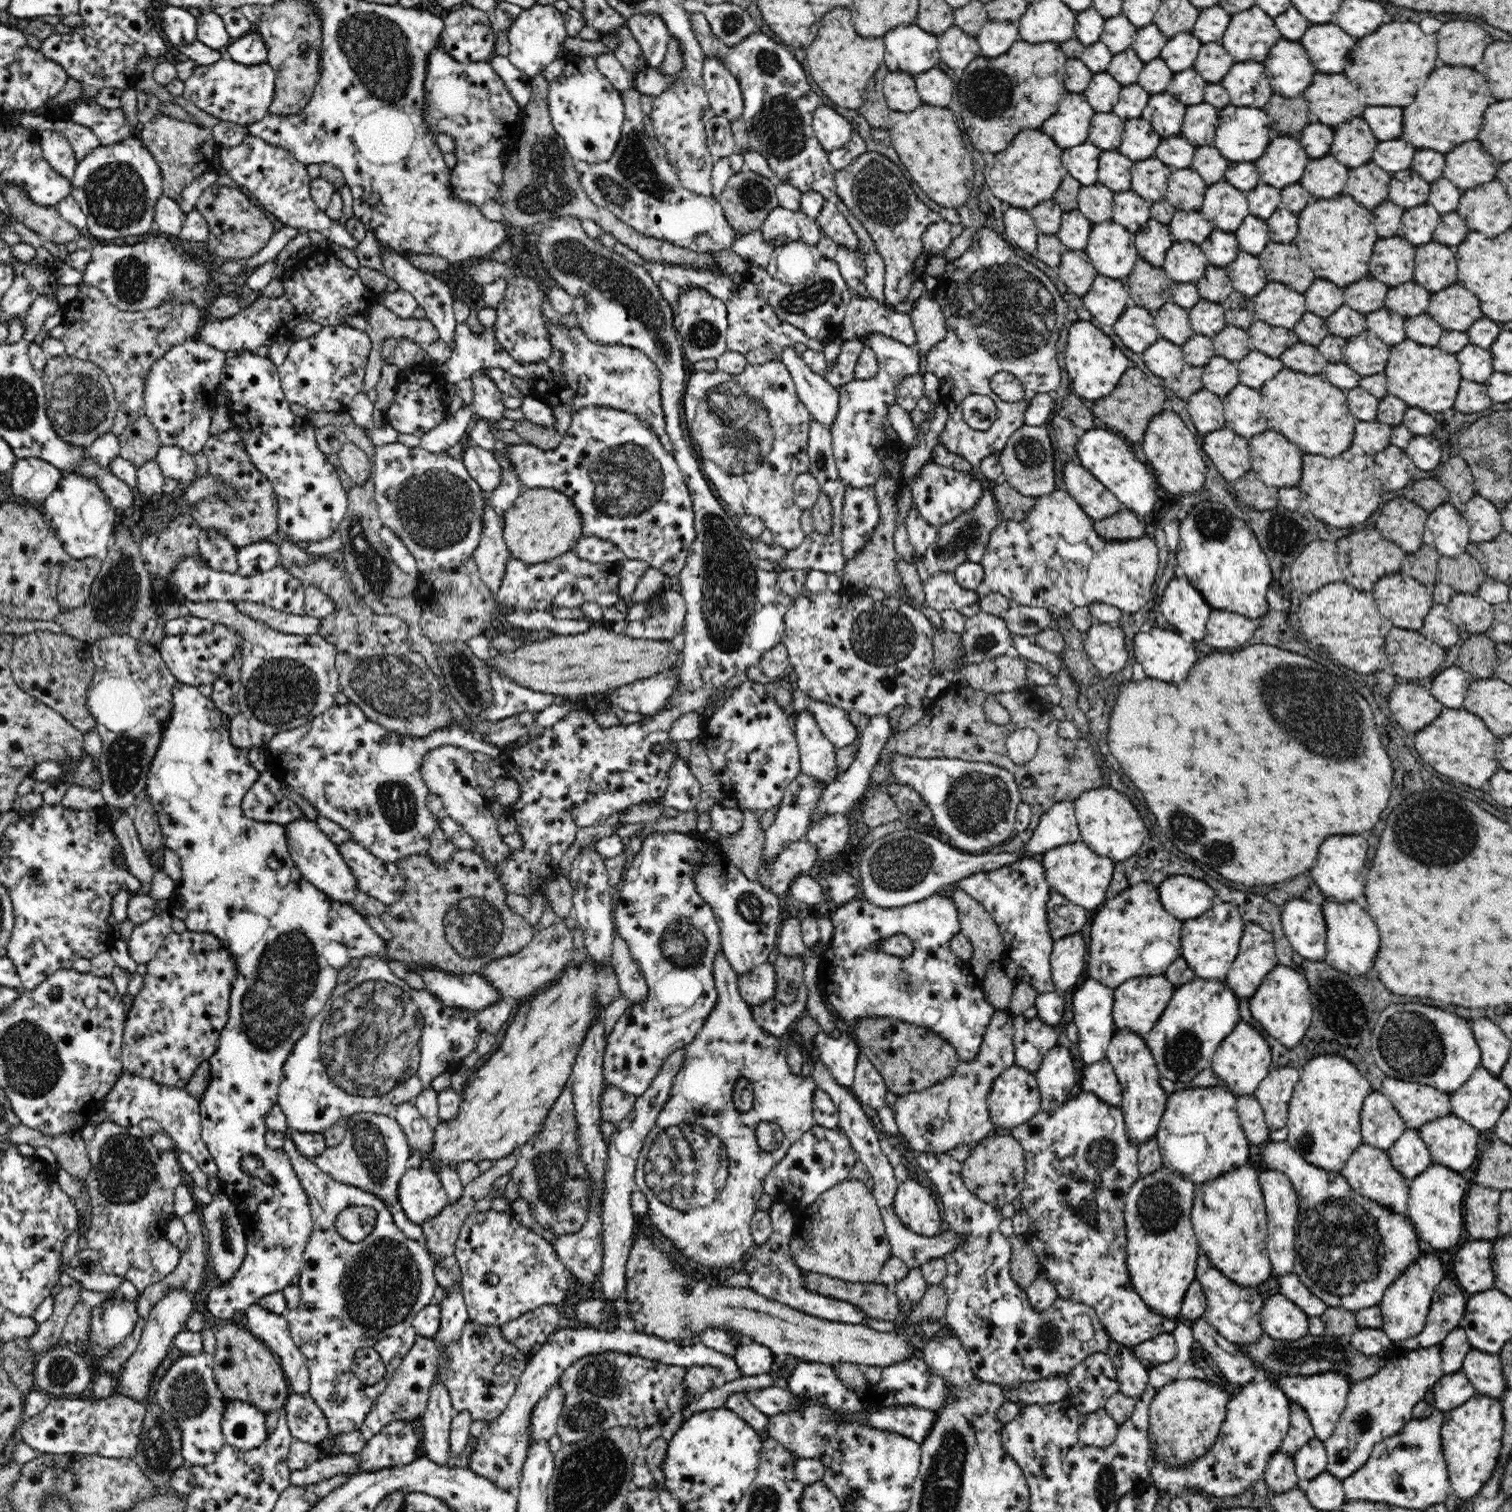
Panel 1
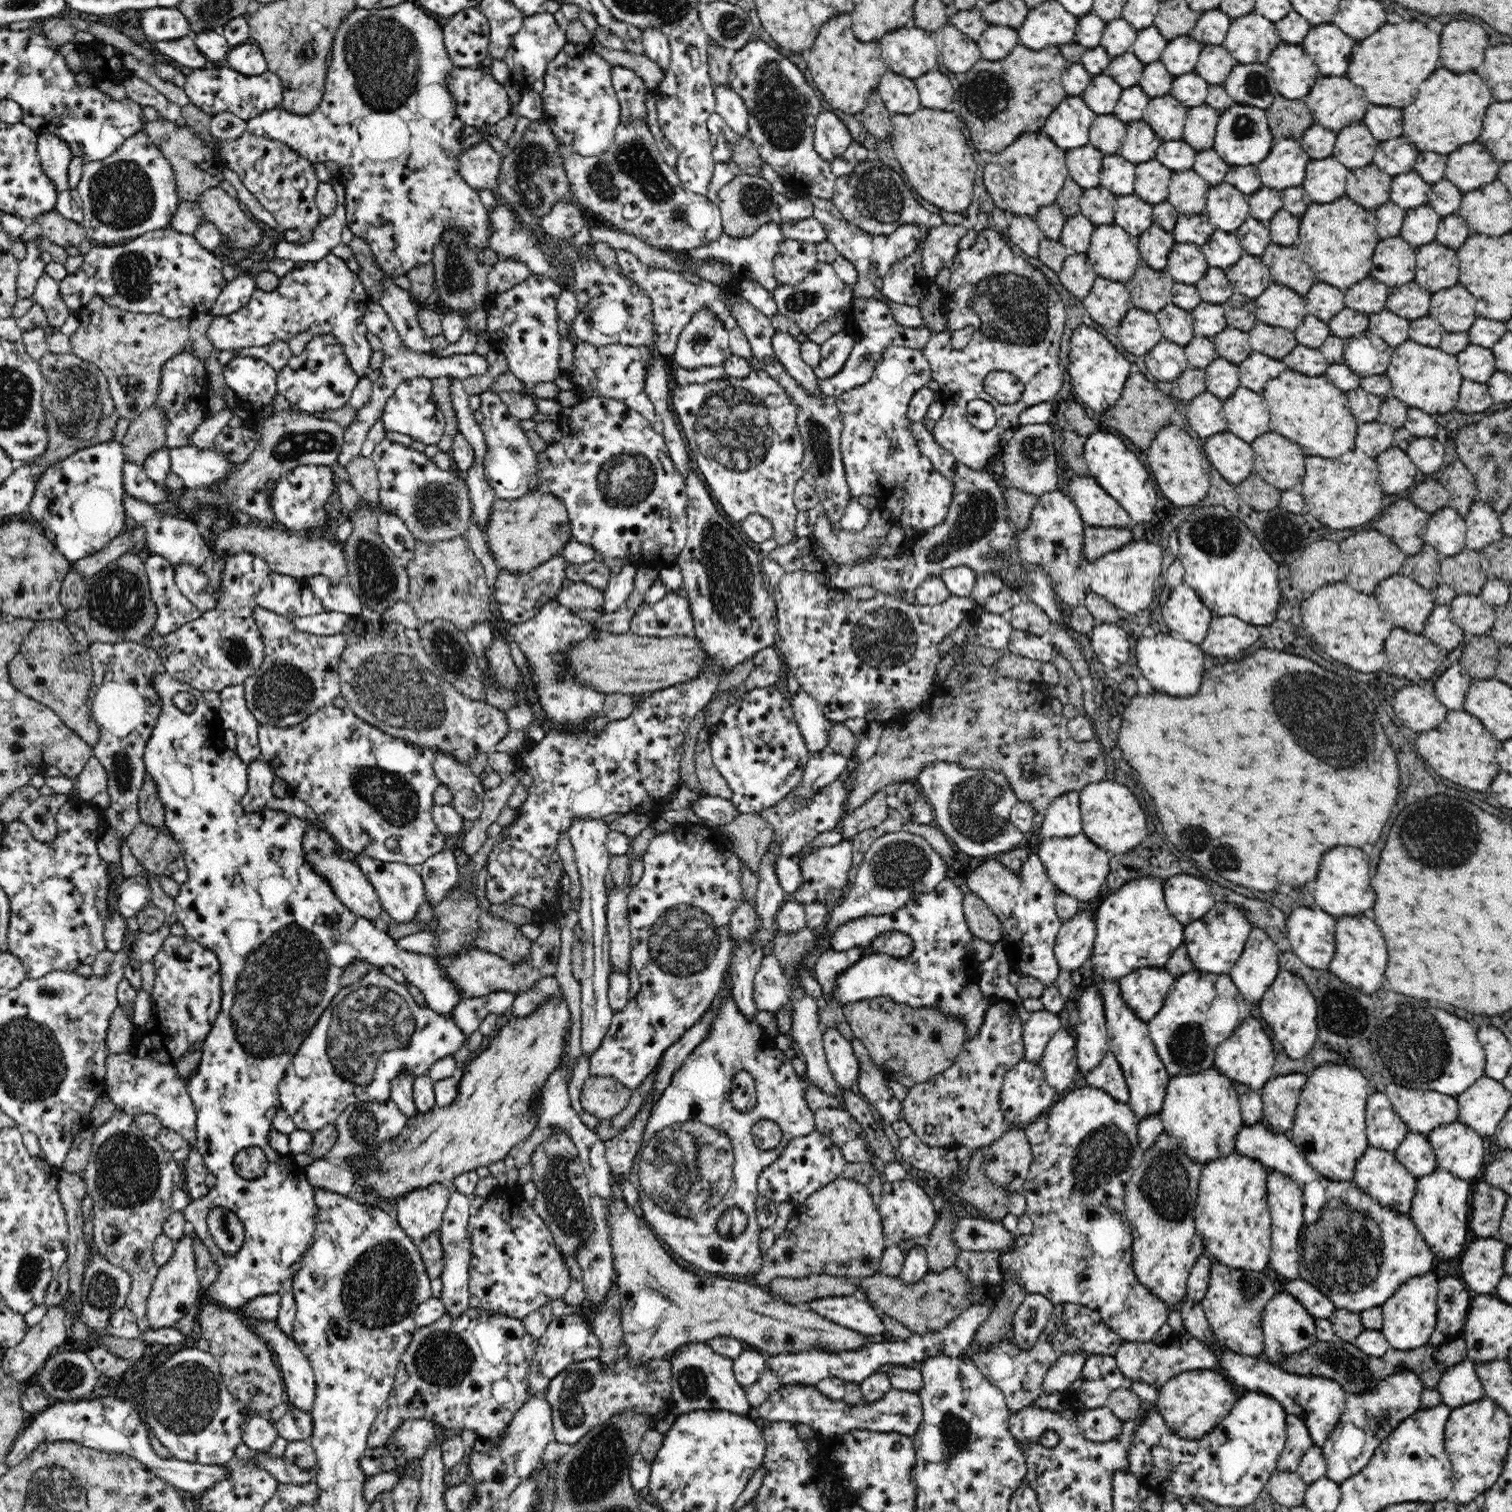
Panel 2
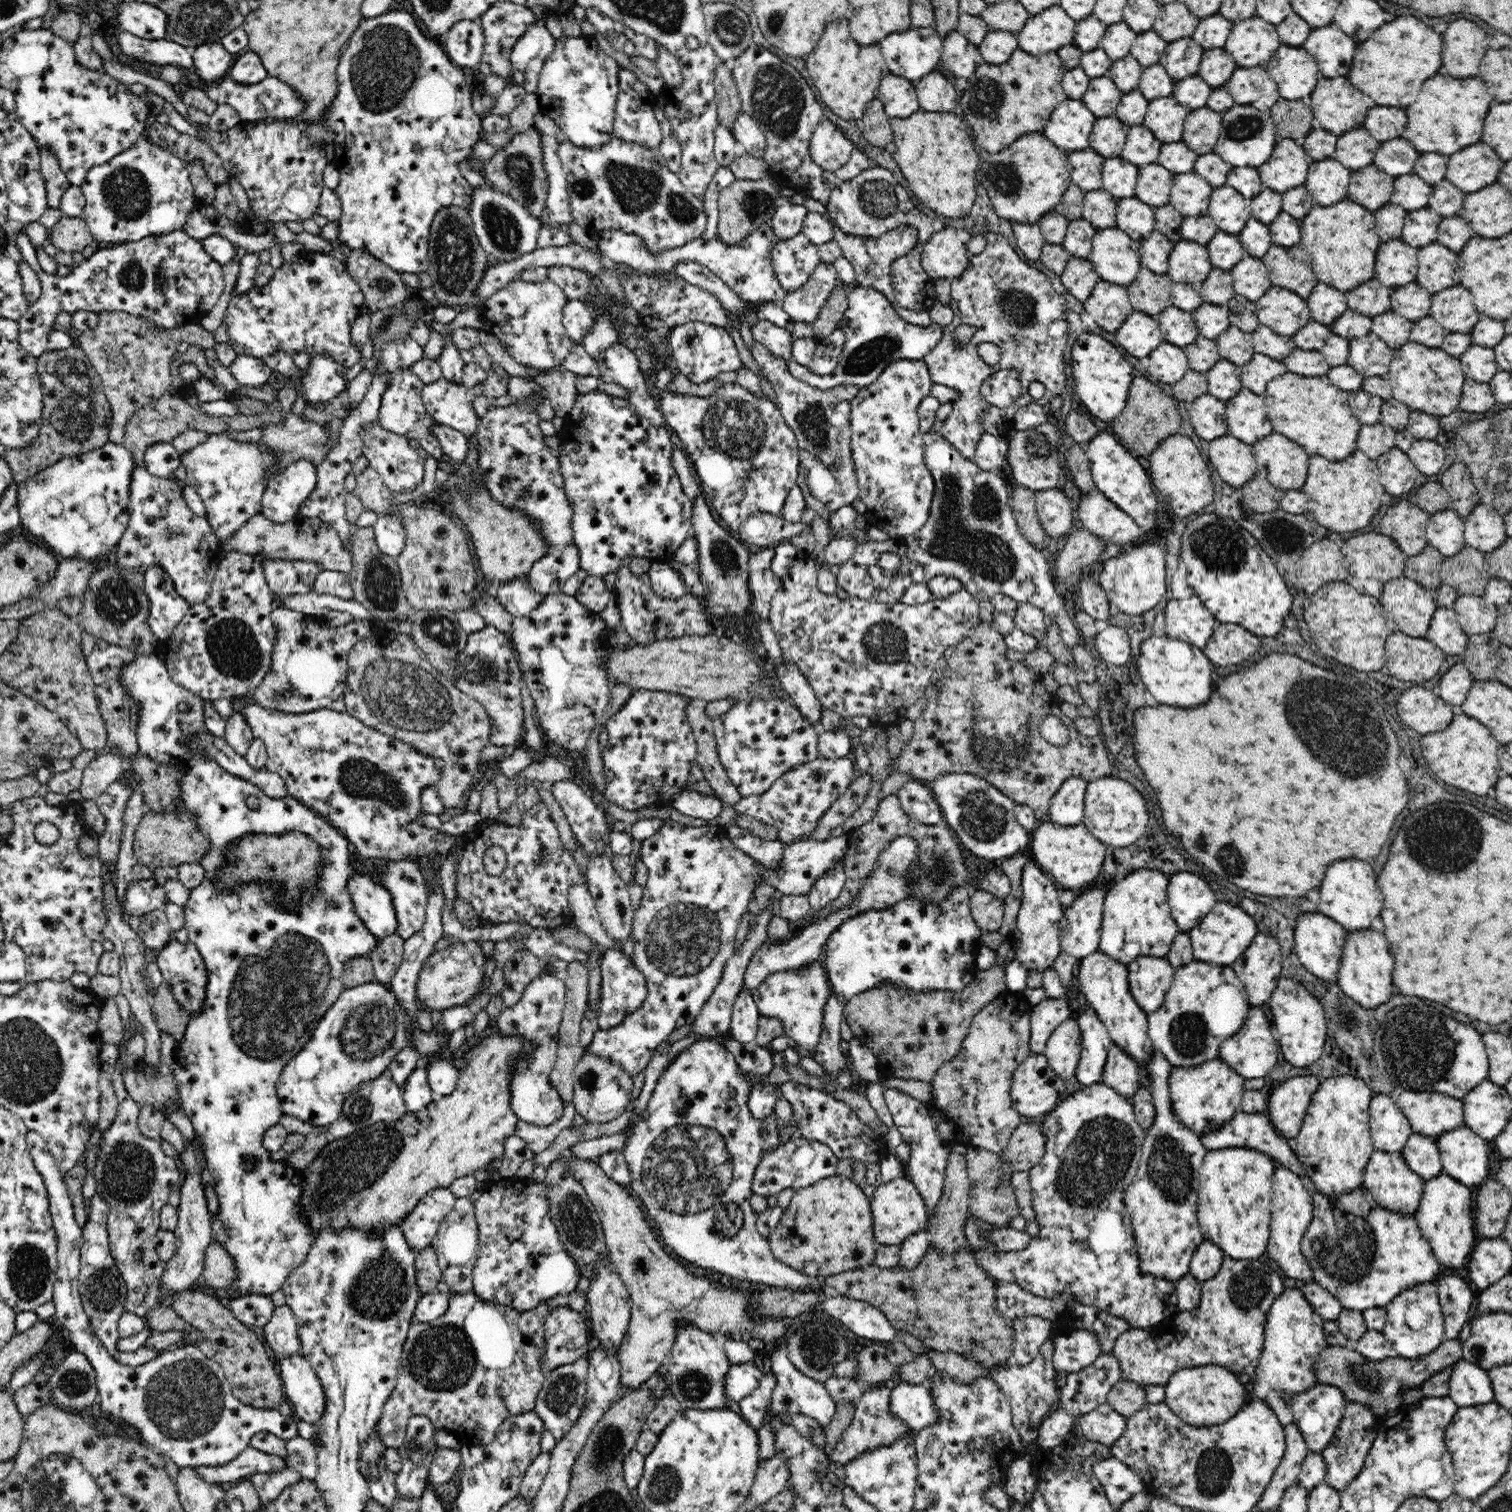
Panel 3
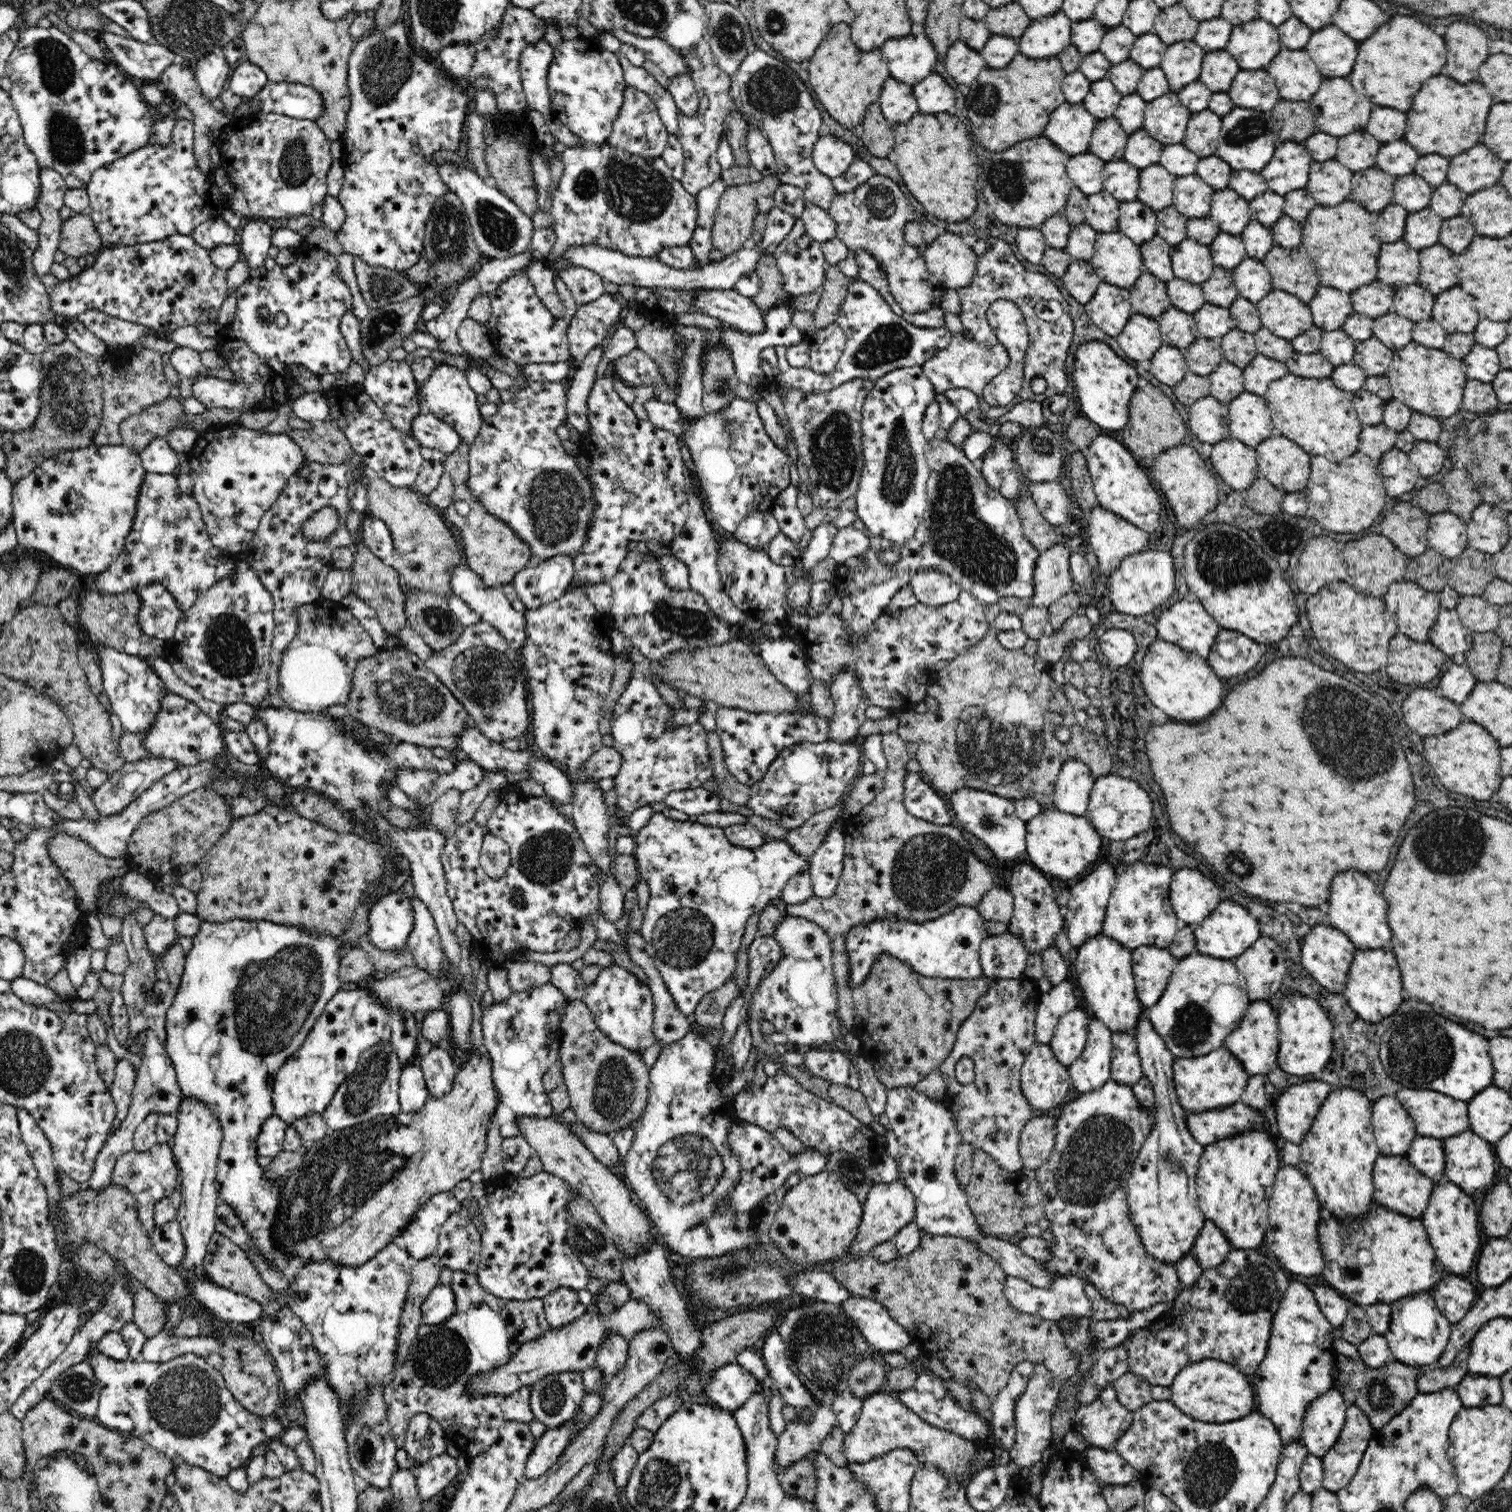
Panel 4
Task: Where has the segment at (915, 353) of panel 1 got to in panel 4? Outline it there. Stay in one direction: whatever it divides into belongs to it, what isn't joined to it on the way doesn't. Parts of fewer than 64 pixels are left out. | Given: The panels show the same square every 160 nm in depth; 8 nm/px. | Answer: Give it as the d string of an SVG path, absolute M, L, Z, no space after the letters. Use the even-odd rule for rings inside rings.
M911 366L894 369L875 380L871 394L863 402L861 423L865 463L855 495L854 513L864 522L870 536L889 539L898 548L914 536L929 504L927 480L930 469L925 457L928 440L922 434L921 428L925 410L931 402L935 401L936 395L937 392L930 379L924 374L923 368Z

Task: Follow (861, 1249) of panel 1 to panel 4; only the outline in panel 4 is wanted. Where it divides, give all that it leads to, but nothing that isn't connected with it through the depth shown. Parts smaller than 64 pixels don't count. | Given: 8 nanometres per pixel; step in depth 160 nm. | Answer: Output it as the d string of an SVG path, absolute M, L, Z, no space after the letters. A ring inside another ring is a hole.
M821 1170L818 1175L802 1177L795 1187L788 1189L768 1240L790 1260L800 1264L816 1266L826 1260L838 1260L854 1243L862 1214L863 1204L842 1180L830 1170Z

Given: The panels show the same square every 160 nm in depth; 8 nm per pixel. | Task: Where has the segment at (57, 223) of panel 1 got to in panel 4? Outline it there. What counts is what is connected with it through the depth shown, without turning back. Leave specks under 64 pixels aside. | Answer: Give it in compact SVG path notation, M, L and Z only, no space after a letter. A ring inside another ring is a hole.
M88 212L78 213L64 223L61 236L59 251L76 259L97 255L107 246Z

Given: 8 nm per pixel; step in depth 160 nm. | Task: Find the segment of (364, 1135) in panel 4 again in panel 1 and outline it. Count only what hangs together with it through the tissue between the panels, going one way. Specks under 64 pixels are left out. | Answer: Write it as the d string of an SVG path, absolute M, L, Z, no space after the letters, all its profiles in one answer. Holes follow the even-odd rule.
M588 960L579 967L568 965L556 979L556 984L543 990L533 1000L521 1004L494 1054L466 1080L456 1115L452 1120L438 1118L436 1126L432 1126L432 1146L426 1152L417 1152L410 1147L410 1157L418 1155L420 1165L417 1168L430 1168L436 1173L438 1166L457 1169L462 1162L472 1161L478 1165L481 1160L498 1160L518 1151L530 1137L540 1132L550 1108L568 1082L576 1054L584 1042L584 1034L596 1016L596 1004L606 1008L618 996L620 987L611 966L597 970L591 960Z

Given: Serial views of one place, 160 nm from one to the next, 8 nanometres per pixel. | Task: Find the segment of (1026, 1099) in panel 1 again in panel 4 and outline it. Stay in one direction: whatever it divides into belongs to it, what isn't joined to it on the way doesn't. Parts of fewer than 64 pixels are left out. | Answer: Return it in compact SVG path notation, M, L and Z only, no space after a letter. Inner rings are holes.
M1037 1043L1021 1066L1023 1095L1038 1110L1061 1106L1072 1088L1069 1068L1054 1056L1049 1044Z

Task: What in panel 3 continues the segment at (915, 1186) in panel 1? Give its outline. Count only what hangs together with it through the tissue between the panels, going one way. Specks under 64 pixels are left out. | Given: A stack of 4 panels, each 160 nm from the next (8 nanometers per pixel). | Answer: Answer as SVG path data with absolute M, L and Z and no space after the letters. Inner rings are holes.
M898 1178L876 1187L869 1199L874 1241L879 1245L900 1245L908 1236L927 1228L928 1212L922 1196L906 1178Z

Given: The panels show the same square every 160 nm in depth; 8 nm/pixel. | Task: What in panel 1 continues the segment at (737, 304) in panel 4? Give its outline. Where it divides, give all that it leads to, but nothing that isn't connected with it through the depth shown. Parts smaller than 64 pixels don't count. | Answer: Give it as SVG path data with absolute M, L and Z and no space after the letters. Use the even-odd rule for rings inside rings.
M792 346L782 350L779 361L786 365L797 395L811 416L820 424L831 426L838 414L838 389L804 363L802 354Z

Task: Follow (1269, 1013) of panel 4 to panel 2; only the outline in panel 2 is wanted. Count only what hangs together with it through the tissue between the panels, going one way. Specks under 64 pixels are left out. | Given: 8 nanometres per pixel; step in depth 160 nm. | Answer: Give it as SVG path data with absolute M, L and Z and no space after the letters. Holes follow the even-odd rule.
M1250 1014L1244 1016L1244 1020L1235 1028L1230 1038L1218 1045L1213 1067L1232 1080L1248 1084L1250 1090L1259 1091L1275 1076L1272 1072L1275 1060L1272 1038L1264 1031L1260 1020Z

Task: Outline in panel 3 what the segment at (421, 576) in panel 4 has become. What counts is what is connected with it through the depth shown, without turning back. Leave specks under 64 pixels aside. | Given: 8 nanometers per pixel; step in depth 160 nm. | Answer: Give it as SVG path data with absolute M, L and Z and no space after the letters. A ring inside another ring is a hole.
M370 466L355 479L357 486L353 494L360 497L366 509L374 511L377 517L390 515L402 519L406 544L396 560L402 588L414 610L471 609L476 594L476 566L472 565L472 552L462 529L439 510L417 506L414 501L395 501L394 493Z

